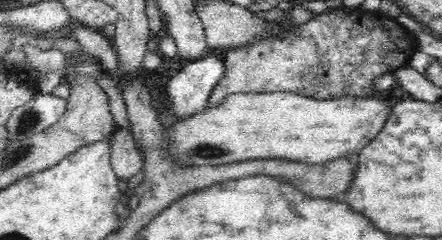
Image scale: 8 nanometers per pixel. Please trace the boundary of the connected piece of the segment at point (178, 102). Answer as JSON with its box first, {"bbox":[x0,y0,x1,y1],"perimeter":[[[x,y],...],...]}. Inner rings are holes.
{"bbox":[162,49,224,120],"perimeter":[[[218,49],[192,60],[172,76],[162,92],[178,120],[206,111],[212,90],[224,75],[224,52]]]}

